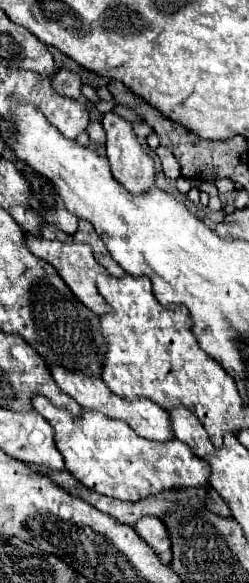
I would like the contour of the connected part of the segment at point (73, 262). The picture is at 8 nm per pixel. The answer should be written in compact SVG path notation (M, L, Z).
M26 236L26 244L28 248L32 250L34 256L46 260L48 264L52 264L62 280L70 286L70 290L76 294L76 298L86 306L90 308L92 312L96 314L108 314L108 302L104 302L104 298L100 298L98 290L96 290L96 278L98 276L110 276L96 260L94 260L94 254L90 250L90 246L86 244L76 244L76 242L58 242L58 240L44 240L44 238L36 238L36 236Z

